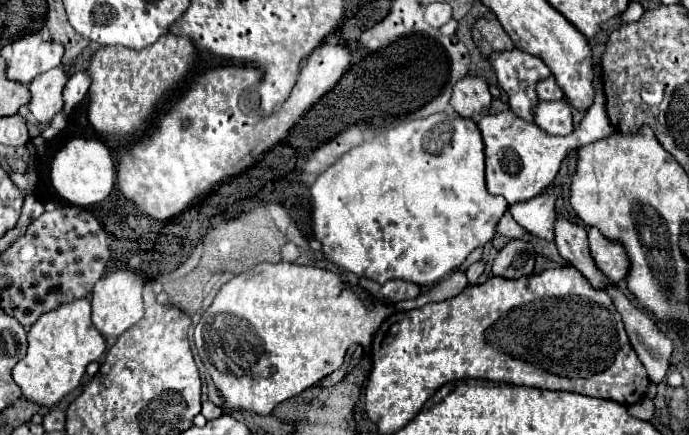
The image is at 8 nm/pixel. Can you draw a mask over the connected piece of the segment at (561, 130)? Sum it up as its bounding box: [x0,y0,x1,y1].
[533,99,573,135]

